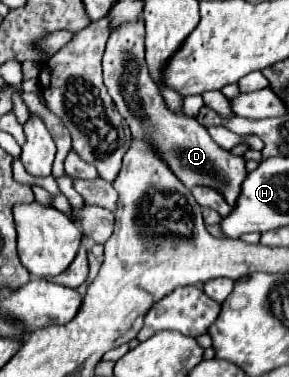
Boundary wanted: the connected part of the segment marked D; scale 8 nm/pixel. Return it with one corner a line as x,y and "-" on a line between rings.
142,19
124,21
112,31
102,57
102,69
104,69
104,85
116,109
126,119
132,137
152,137
154,139
152,145
160,149
164,161
168,161
170,169
176,173
176,177
180,177
180,181
184,181
186,187
208,185
220,189
220,193
224,193
224,199
230,205
234,205
236,197
240,195
240,185
248,175
244,167
246,161
218,147
208,135
208,131
200,127
198,121
186,115
172,113
170,109
166,109
164,101
160,101
160,93
156,93
156,85
152,85
152,79
148,77
148,67
144,61

